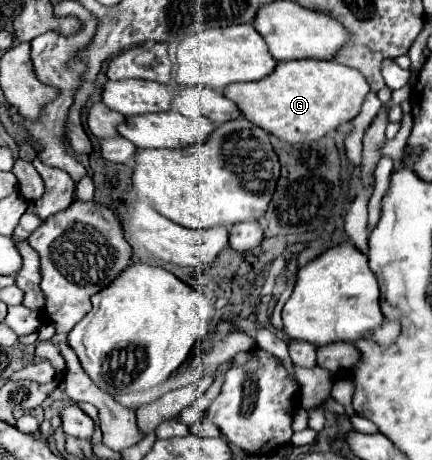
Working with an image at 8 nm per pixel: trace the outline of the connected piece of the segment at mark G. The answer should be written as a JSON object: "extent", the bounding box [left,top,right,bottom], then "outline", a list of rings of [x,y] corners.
{"extent":[224,60,370,144],"outline":[[[324,60],[278,62],[276,70],[264,80],[230,84],[224,90],[238,104],[244,118],[290,144],[320,140],[342,122],[354,120],[368,92],[370,84],[358,70]]]}

